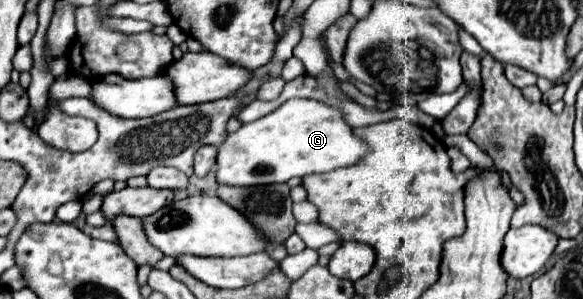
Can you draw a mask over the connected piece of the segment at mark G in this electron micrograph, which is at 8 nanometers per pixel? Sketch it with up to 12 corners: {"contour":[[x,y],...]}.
{"contour":[[293,98],[225,138],[217,182],[261,186],[357,164],[339,108]]}

